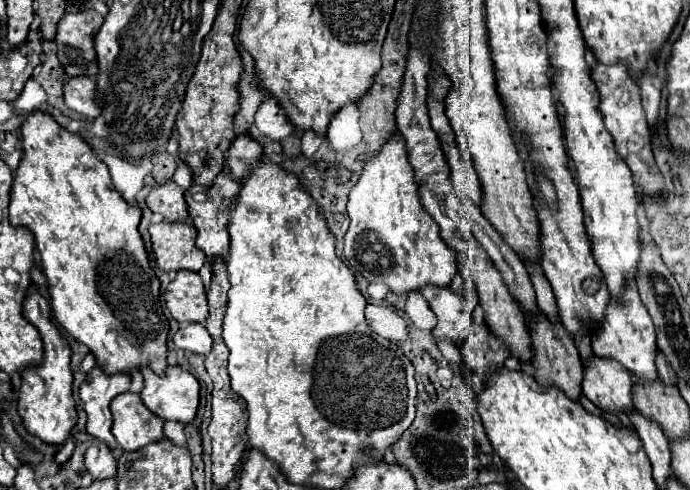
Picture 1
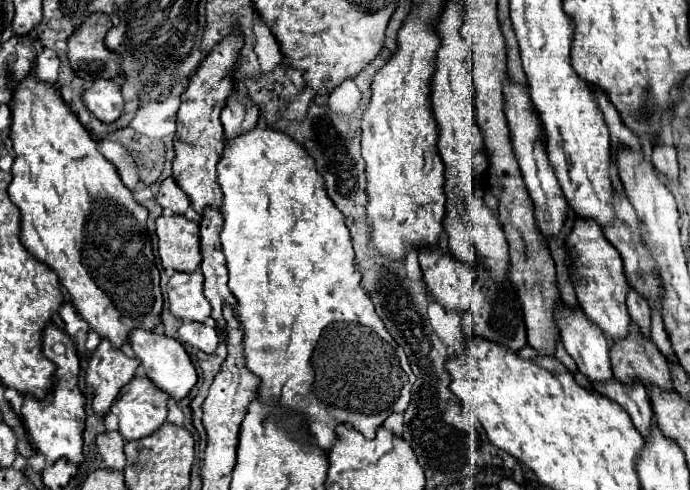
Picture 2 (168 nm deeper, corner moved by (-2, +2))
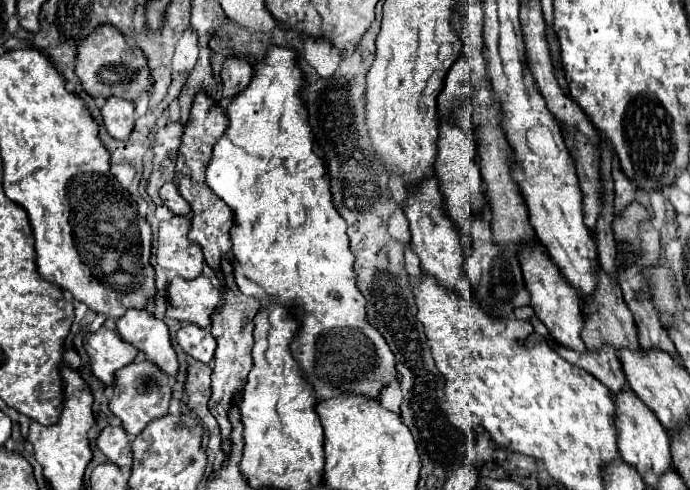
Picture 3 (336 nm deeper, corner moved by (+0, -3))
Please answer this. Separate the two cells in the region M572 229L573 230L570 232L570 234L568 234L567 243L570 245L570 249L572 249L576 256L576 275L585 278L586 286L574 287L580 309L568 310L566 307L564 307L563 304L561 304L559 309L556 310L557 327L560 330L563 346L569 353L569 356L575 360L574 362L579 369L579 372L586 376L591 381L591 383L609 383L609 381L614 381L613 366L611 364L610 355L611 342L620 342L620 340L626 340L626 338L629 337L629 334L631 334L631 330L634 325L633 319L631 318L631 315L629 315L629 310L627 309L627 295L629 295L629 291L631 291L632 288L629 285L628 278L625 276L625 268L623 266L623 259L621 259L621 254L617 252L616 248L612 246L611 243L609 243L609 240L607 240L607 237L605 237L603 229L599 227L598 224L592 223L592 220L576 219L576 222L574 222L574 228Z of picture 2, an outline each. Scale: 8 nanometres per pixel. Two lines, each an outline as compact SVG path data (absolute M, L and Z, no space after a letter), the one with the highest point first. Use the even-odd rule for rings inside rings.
M576 219L572 229L567 243L576 256L576 275L586 281L585 287L574 287L579 307L590 323L598 326L611 342L626 340L634 325L627 309L627 295L632 288L625 276L621 254L609 243L603 229L592 220Z
M563 304L556 310L557 327L561 340L569 356L575 360L579 372L586 376L591 383L609 383L614 381L613 366L611 364L611 341L604 336L601 329L590 323L581 309L568 310Z

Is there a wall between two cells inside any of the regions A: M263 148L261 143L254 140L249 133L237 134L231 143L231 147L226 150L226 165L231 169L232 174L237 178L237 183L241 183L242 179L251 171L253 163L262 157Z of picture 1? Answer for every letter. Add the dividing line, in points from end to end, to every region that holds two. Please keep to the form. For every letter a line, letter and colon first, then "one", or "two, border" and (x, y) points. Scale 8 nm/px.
A: one

